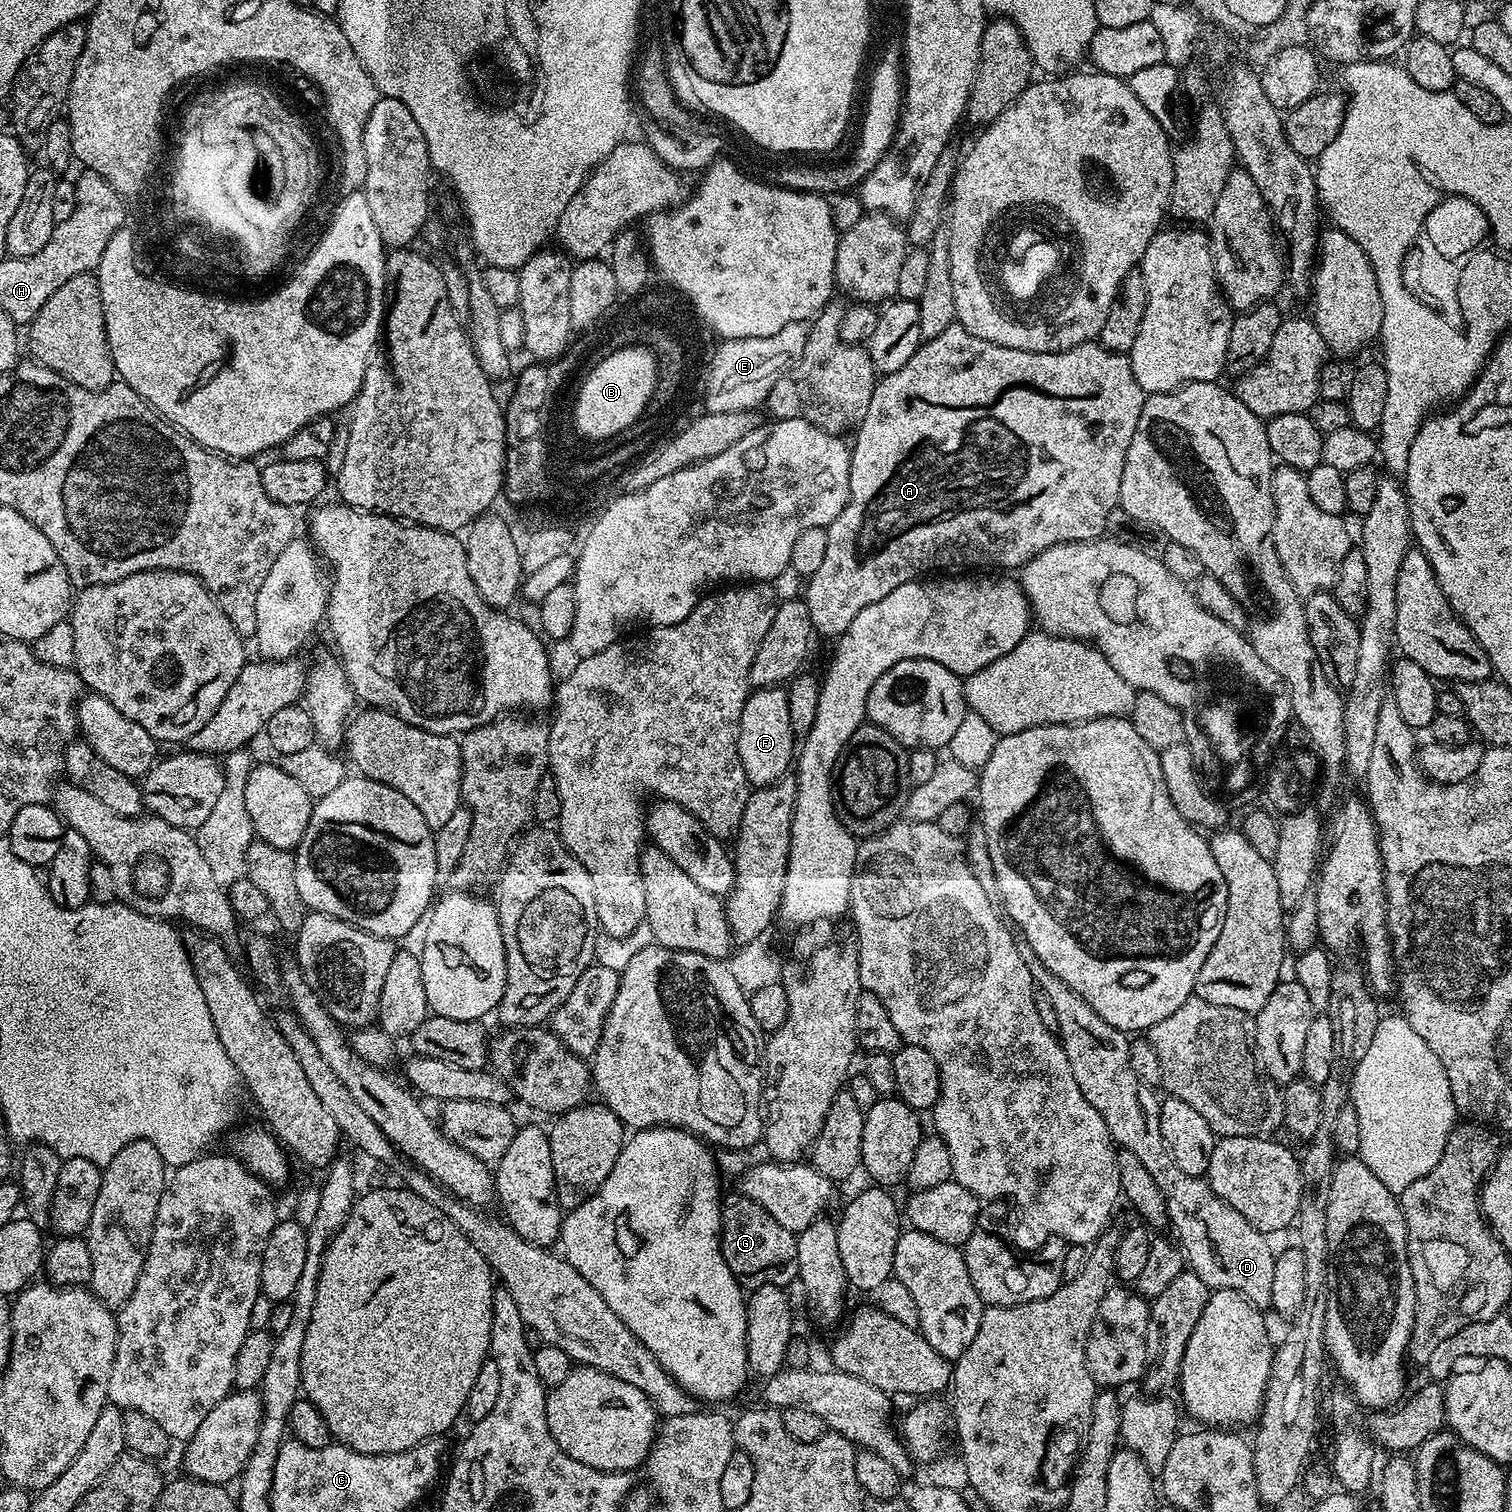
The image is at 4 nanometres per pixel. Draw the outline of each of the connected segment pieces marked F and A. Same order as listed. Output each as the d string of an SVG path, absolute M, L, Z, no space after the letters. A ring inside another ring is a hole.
M783 687L757 688L744 703L738 734L738 754L749 785L767 788L785 779L794 764L794 737L790 730L788 693Z
M958 322L946 326L946 330L942 330L942 334L938 334L938 338L923 341L920 348L914 354L914 358L910 358L910 362L906 362L906 366L902 366L902 370L894 370L893 372L881 375L877 379L876 388L872 391L872 397L870 398L870 406L866 409L866 418L862 418L860 427L855 429L854 437L856 436L856 441L851 441L850 444L852 461L850 462L850 494L848 495L848 501L842 510L842 514L838 514L838 518L834 518L834 522L827 527L826 558L822 561L822 566L818 566L818 570L814 570L814 574L807 577L806 591L802 596L802 599L804 599L806 606L810 610L810 622L812 623L813 633L817 637L840 637L848 629L850 622L854 622L854 618L858 618L858 614L862 614L862 610L866 610L866 606L874 606L874 602L882 602L882 598L886 598L886 594L890 594L890 590L898 590L898 586L908 584L911 580L920 580L927 577L924 575L927 572L934 571L935 568L996 567L1016 568L1015 570L1020 570L1023 569L1027 560L1033 560L1042 550L1046 550L1055 544L1073 544L1079 540L1101 539L1105 535L1104 527L1107 526L1108 519L1112 516L1112 511L1117 511L1120 502L1122 470L1126 466L1126 450L1130 450L1130 438L1134 438L1134 430L1138 426L1138 418L1142 414L1142 406L1145 399L1146 393L1144 388L1138 386L1138 382L1134 378L1131 359L1125 353L1106 350L1099 342L1082 343L1065 352L1047 350L1027 352L1026 350L1014 350L1006 346L998 346L994 342L986 342L982 338L970 334Z

